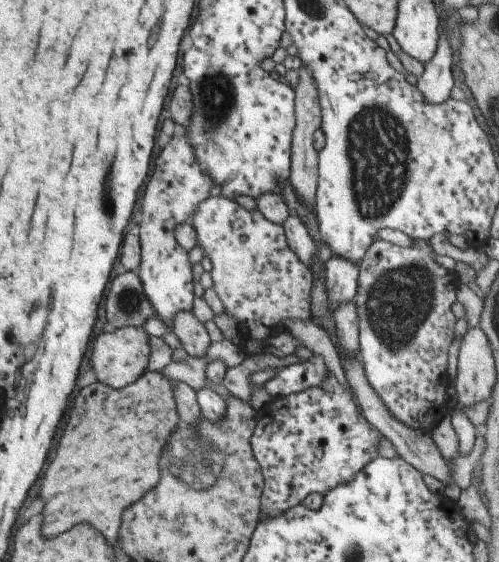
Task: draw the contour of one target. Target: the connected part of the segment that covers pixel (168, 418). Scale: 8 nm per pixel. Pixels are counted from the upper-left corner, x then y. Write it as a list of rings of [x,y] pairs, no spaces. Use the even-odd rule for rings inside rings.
[[[147,370],[133,383],[119,389],[99,381],[81,388],[69,413],[63,437],[41,483],[41,495],[49,501],[43,511],[45,537],[57,537],[73,525],[87,522],[95,526],[112,546],[115,545],[122,513],[159,483],[162,451],[172,432],[181,425],[174,385],[175,381],[168,380],[163,372]]]

